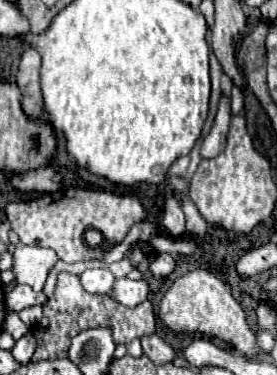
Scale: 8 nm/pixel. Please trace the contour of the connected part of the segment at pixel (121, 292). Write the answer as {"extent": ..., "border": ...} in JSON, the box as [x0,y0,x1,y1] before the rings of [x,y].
{"extent":[111,277,149,307],"border":[[[127,277],[117,279],[113,293],[111,293],[111,297],[125,307],[137,307],[139,303],[143,303],[147,299],[147,295],[149,295],[147,281],[143,281],[143,279],[131,281]]]}

